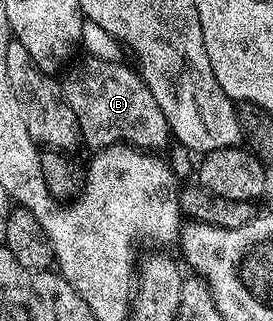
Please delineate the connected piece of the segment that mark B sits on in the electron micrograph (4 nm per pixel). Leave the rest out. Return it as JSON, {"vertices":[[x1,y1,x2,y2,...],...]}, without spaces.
{"vertices":[[84,56,65,77,61,88,64,101,75,115,80,140,93,151,124,144,140,151,156,151,171,141,172,131,159,103,140,74,121,61,103,61]]}

